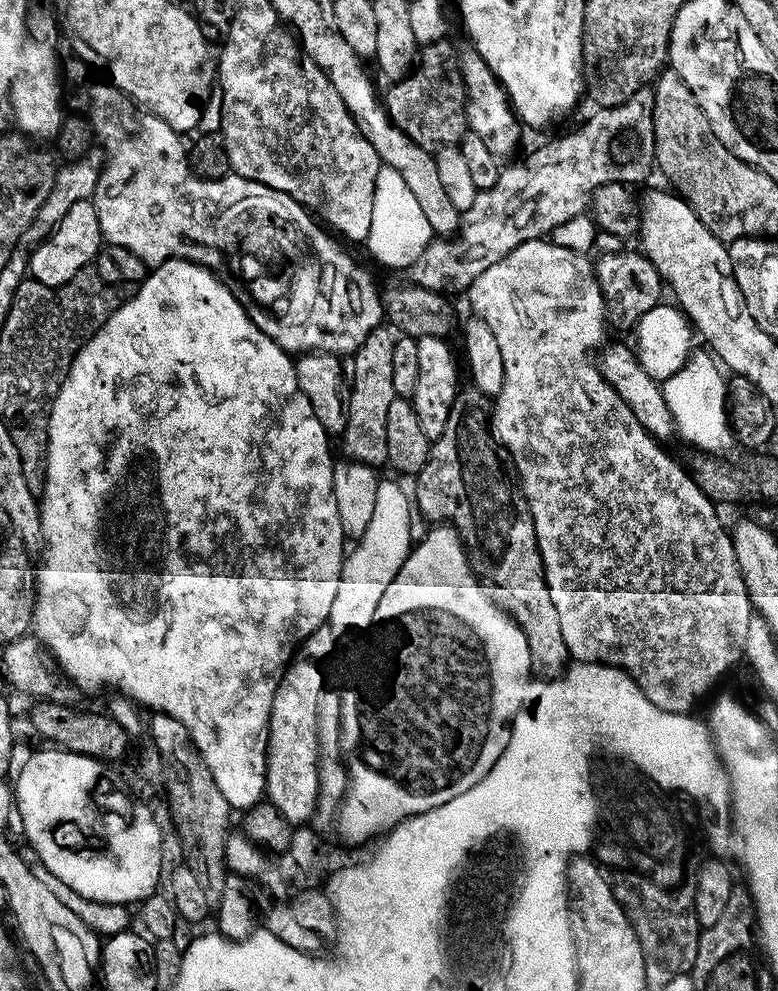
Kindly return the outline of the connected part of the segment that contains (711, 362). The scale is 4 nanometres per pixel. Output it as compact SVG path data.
M693 351L684 369L663 381L662 387L678 436L680 432L681 438L686 443L693 444L701 453L721 454L720 452L728 452L734 448L734 437L728 426L726 376L711 351L703 351Z

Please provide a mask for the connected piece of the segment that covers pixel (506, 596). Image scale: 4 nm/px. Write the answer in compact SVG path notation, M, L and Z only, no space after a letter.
M474 387L465 388L465 392L464 389L457 391L450 406L450 414L446 418L446 427L436 440L431 441L426 466L422 466L422 470L415 477L414 504L415 507L416 504L420 507L420 512L426 519L451 525L460 543L464 545L468 567L480 587L504 611L504 615L511 618L522 630L533 661L539 667L541 664L548 668L549 677L556 678L565 671L570 657L566 642L562 642L562 626L558 622L558 610L554 610L554 601L550 599L550 586L546 586L544 563L538 550L532 515L517 481L510 475L509 465L492 431L489 397Z

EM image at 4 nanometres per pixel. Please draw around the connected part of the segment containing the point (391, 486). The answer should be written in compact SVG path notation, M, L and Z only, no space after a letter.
M381 479L374 494L374 514L370 514L370 526L366 534L355 541L356 548L344 557L342 574L338 578L338 590L334 594L334 606L330 606L327 627L336 635L337 641L344 642L355 632L363 633L374 623L374 610L386 586L398 574L414 547L412 540L412 516L408 513L410 496L403 492L392 480Z

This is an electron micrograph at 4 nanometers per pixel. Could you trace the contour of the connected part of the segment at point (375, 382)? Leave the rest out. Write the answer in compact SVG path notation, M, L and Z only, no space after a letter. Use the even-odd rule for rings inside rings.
M391 327L375 328L350 360L352 363L352 368L350 364L350 391L346 396L348 417L342 439L344 439L344 452L348 455L345 457L357 464L380 466L380 463L383 465L388 459L386 454L386 414L390 411L390 402L398 399L394 394L391 372L397 339L397 333Z

